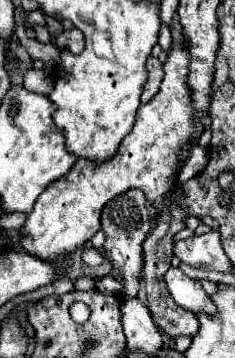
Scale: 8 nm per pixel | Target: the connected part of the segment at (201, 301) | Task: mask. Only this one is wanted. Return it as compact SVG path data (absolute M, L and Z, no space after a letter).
M169 268L165 274L165 284L169 288L169 294L181 308L193 314L207 312L207 316L215 316L217 308L213 300L207 296L207 292L203 290L199 280L191 280L179 268Z

